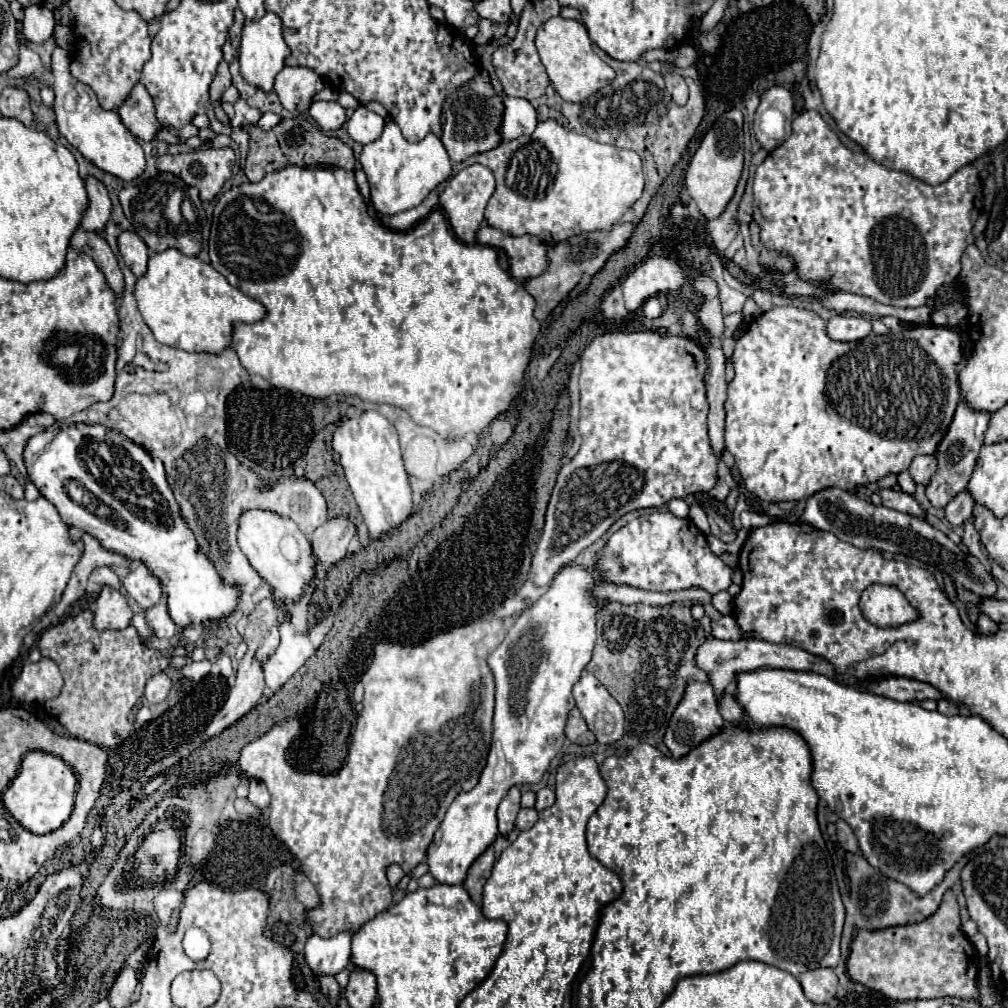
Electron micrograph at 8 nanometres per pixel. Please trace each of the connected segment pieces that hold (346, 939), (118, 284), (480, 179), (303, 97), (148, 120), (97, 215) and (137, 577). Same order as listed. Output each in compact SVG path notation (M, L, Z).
M339 932L331 938L311 934L305 944L305 962L313 972L335 976L351 964L351 938L353 932Z
M77 228L75 234L71 236L71 246L75 250L81 250L81 252L89 254L97 262L97 266L103 270L109 286L117 292L117 296L121 296L121 292L123 292L123 274L119 270L115 254L111 252L105 238L101 234L85 232L85 230Z
M481 164L467 166L465 170L461 170L457 176L449 180L447 188L439 196L439 208L445 212L455 236L461 242L475 244L475 232L483 222L483 212L493 192L495 192L495 176L491 174L491 170L487 170L487 166L481 166Z
M283 68L275 78L275 92L281 100L281 104L289 112L307 112L311 106L311 98L325 88L325 82L311 70L311 68Z
M137 84L133 88L131 96L119 108L119 116L127 130L131 130L135 138L141 138L145 142L153 142L157 138L157 132L163 128L155 118L153 98L151 94L147 94L143 84Z
M87 176L83 180L85 180L89 204L87 204L85 212L83 212L81 228L101 232L105 222L109 220L109 214L111 214L111 200L109 200L107 190L105 190L101 180L97 180L95 176Z
M139 564L135 570L129 572L129 576L123 580L123 586L127 594L141 606L141 608L151 608L159 602L161 598L161 582L155 578L147 566Z

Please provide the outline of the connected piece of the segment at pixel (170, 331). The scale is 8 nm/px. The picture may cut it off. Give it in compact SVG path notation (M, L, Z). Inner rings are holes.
M175 248L149 256L149 268L143 278L137 278L133 294L155 338L185 352L219 354L231 342L233 322L251 324L265 316L263 304L233 288L211 264L201 262L197 256L185 256Z

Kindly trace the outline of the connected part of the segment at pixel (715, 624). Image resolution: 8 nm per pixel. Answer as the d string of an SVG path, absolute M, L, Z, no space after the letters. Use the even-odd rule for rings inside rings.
M721 616L719 620L711 620L711 636L717 640L741 640L743 634L735 624L733 616Z

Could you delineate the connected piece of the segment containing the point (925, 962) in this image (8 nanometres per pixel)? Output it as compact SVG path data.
M953 890L945 892L939 910L921 924L895 926L879 932L857 932L847 960L847 974L853 982L893 1000L943 996L979 1000L977 952L961 930L959 906Z

